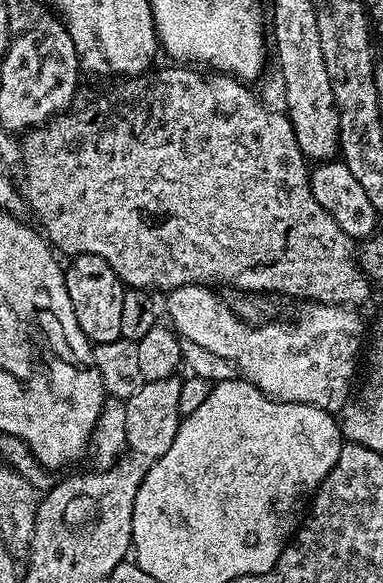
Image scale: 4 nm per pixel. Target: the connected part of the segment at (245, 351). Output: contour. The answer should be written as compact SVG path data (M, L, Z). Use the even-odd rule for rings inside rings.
M201 284L180 286L176 290L167 291L167 321L183 341L193 341L199 347L206 348L206 352L214 352L214 356L230 360L233 367L247 381L277 402L310 404L328 411L333 416L343 411L354 390L352 381L356 378L356 361L360 358L360 337L364 334L364 322L360 319L359 309L308 300L297 312L296 322L268 322L265 326L258 326L260 324L245 322L229 303L227 306L218 295L211 294L208 290L211 289Z

